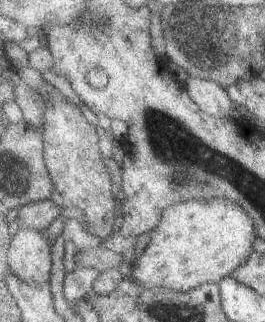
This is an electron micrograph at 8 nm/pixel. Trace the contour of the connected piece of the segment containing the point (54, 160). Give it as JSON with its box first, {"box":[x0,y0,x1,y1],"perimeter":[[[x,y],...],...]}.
{"box":[20,66,118,239],"perimeter":[[[32,66],[20,69],[24,82],[37,90],[45,99],[43,120],[44,132],[44,161],[50,171],[55,187],[68,206],[76,206],[83,211],[82,227],[89,233],[108,239],[114,233],[118,212],[116,195],[112,197],[114,185],[110,170],[104,164],[105,157],[100,151],[103,131],[98,125],[93,125],[86,115],[66,97],[46,94],[43,91],[42,72]]]}

